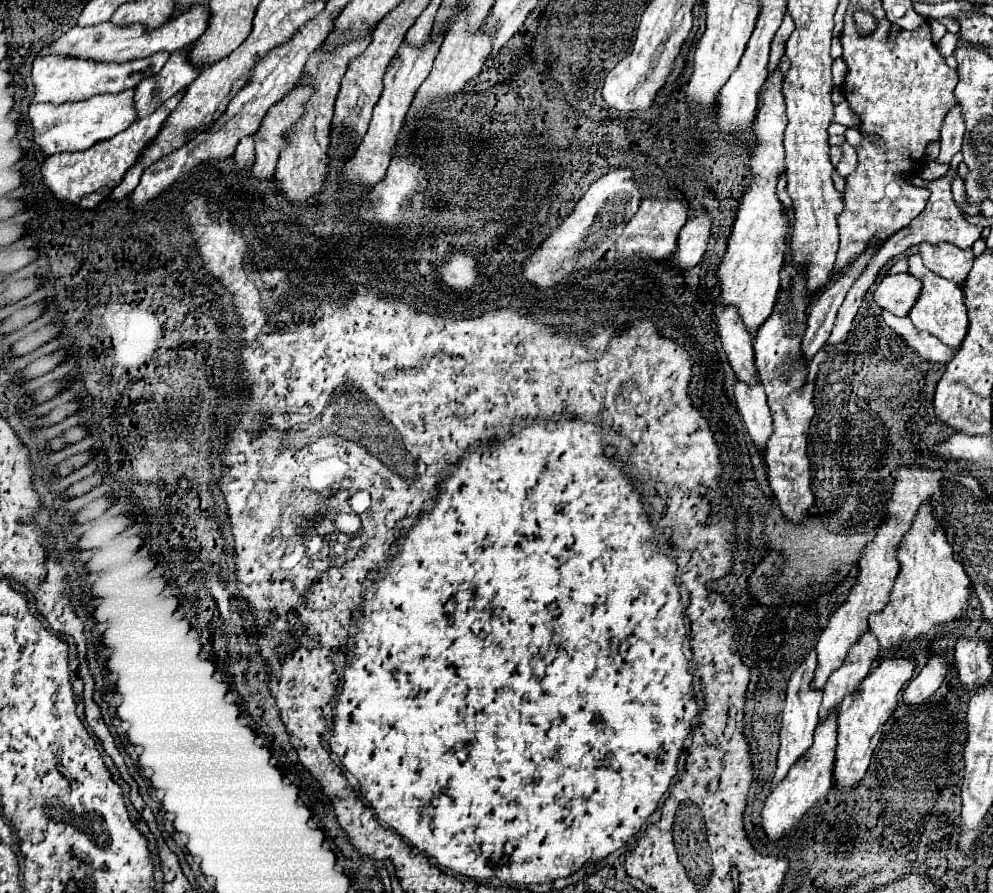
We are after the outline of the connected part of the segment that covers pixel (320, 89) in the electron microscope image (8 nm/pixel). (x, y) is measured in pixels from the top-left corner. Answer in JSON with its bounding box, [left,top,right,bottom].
[276,34,372,202]

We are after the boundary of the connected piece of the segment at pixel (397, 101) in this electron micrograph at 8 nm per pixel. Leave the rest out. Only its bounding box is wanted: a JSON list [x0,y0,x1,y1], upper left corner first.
[342,34,444,186]

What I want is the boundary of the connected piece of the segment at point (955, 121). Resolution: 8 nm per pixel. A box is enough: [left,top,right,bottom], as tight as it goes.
[940,104,966,162]

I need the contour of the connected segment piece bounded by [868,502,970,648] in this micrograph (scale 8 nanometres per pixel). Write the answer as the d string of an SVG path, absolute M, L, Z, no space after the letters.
M928 502L918 508L912 528L896 546L896 560L900 562L900 572L892 586L890 600L880 612L870 614L868 618L870 630L882 648L900 646L902 640L912 640L920 634L934 632L940 622L952 622L954 618L960 618L970 596L970 578L966 576L962 564L954 560L946 532L934 518L934 510L928 506Z

